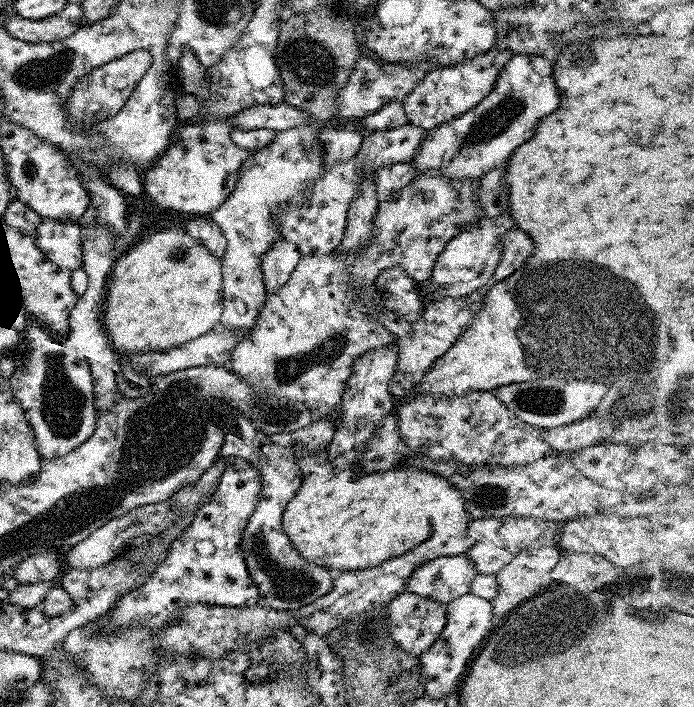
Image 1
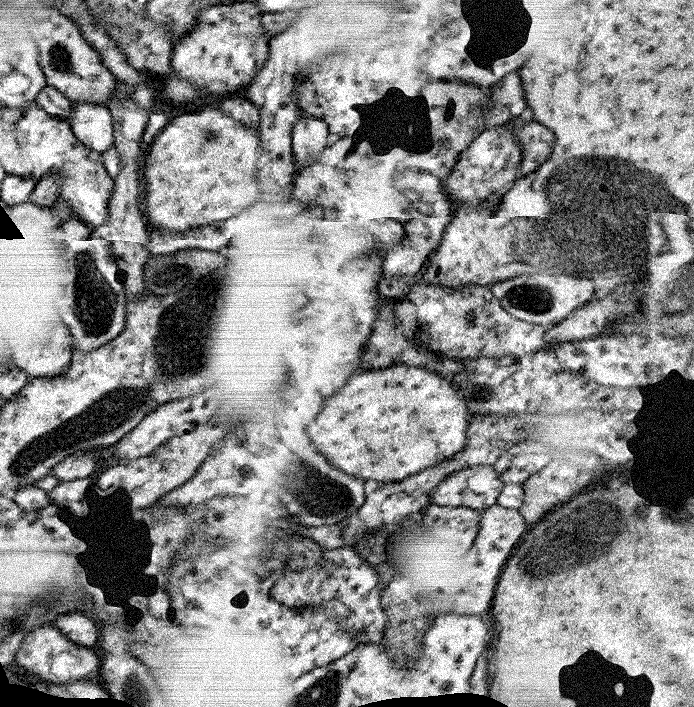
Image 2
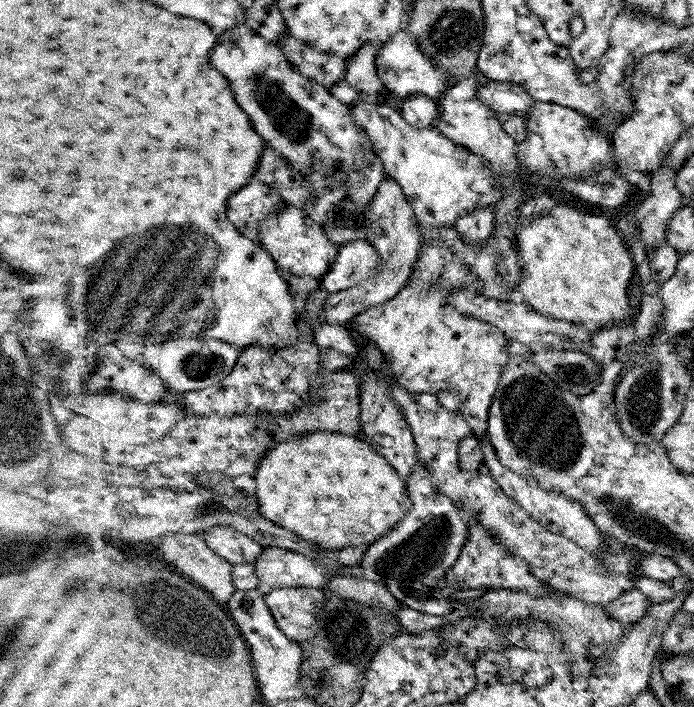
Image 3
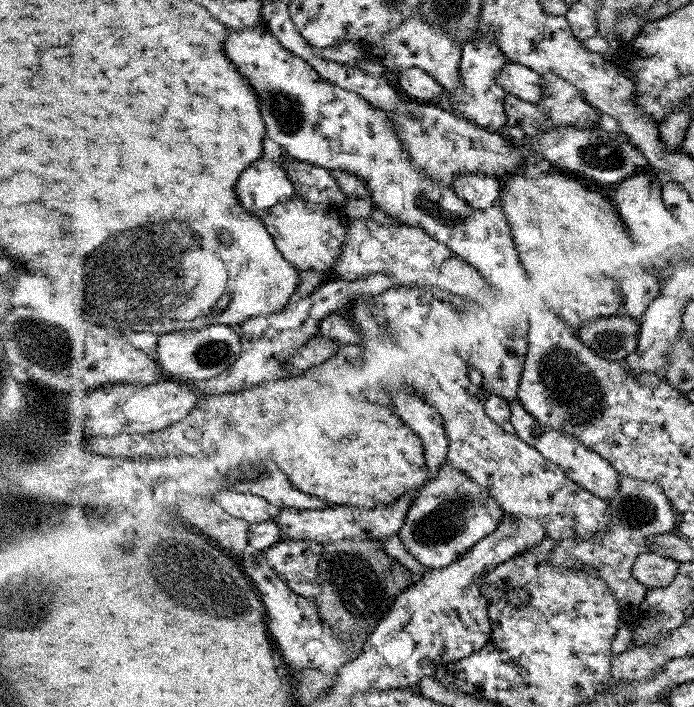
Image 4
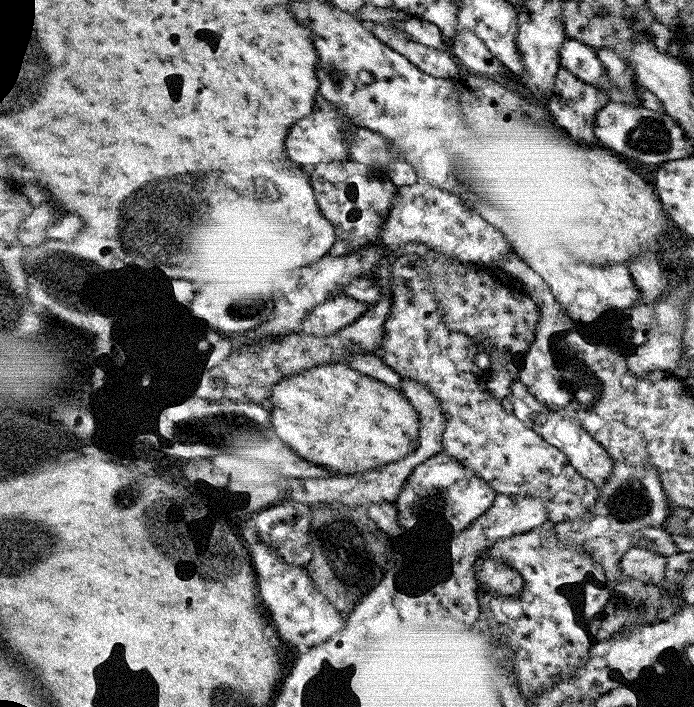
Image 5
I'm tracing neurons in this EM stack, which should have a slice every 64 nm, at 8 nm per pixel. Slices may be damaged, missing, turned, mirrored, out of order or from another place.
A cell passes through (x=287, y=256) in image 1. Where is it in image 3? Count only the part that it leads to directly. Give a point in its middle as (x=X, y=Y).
(x=476, y=227)

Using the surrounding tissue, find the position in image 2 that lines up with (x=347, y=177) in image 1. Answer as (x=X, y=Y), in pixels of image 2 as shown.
(x=382, y=56)

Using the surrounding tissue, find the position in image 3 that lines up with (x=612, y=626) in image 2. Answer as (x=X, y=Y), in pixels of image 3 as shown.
(x=133, y=705)

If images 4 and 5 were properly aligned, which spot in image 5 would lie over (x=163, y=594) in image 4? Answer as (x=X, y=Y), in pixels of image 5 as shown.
(x=150, y=549)

